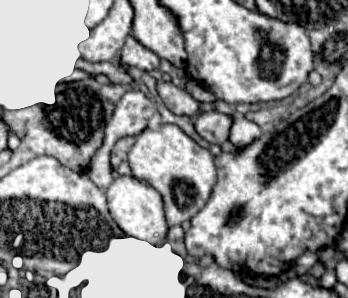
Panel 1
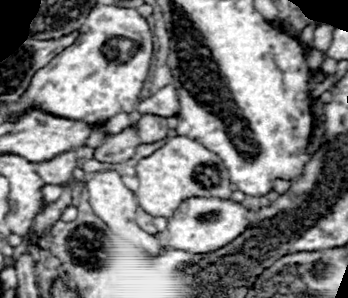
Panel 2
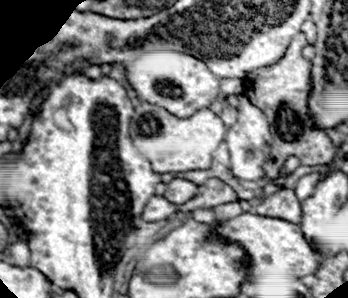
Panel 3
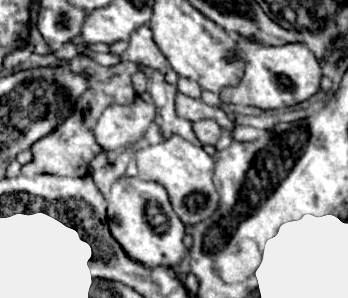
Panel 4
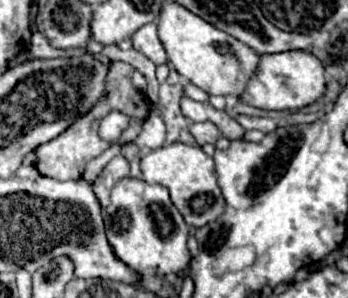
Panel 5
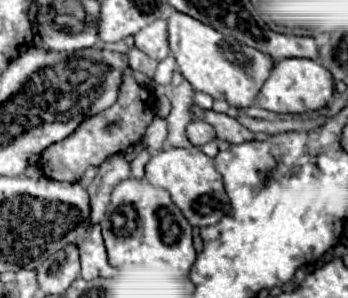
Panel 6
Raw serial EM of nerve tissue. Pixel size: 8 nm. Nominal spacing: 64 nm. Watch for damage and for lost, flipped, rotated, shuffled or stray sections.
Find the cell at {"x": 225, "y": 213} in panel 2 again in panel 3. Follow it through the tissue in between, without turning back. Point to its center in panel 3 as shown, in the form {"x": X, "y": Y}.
{"x": 180, "y": 84}

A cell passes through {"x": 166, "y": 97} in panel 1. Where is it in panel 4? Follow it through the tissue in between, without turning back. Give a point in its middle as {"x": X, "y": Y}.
{"x": 190, "y": 109}

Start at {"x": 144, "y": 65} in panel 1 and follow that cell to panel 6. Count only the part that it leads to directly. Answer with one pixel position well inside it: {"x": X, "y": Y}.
{"x": 152, "y": 40}

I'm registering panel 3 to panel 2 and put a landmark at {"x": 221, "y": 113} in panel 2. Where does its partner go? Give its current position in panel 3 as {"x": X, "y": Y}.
{"x": 111, "y": 174}

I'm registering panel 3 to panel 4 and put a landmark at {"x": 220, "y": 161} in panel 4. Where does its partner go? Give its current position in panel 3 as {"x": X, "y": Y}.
{"x": 151, "y": 174}

